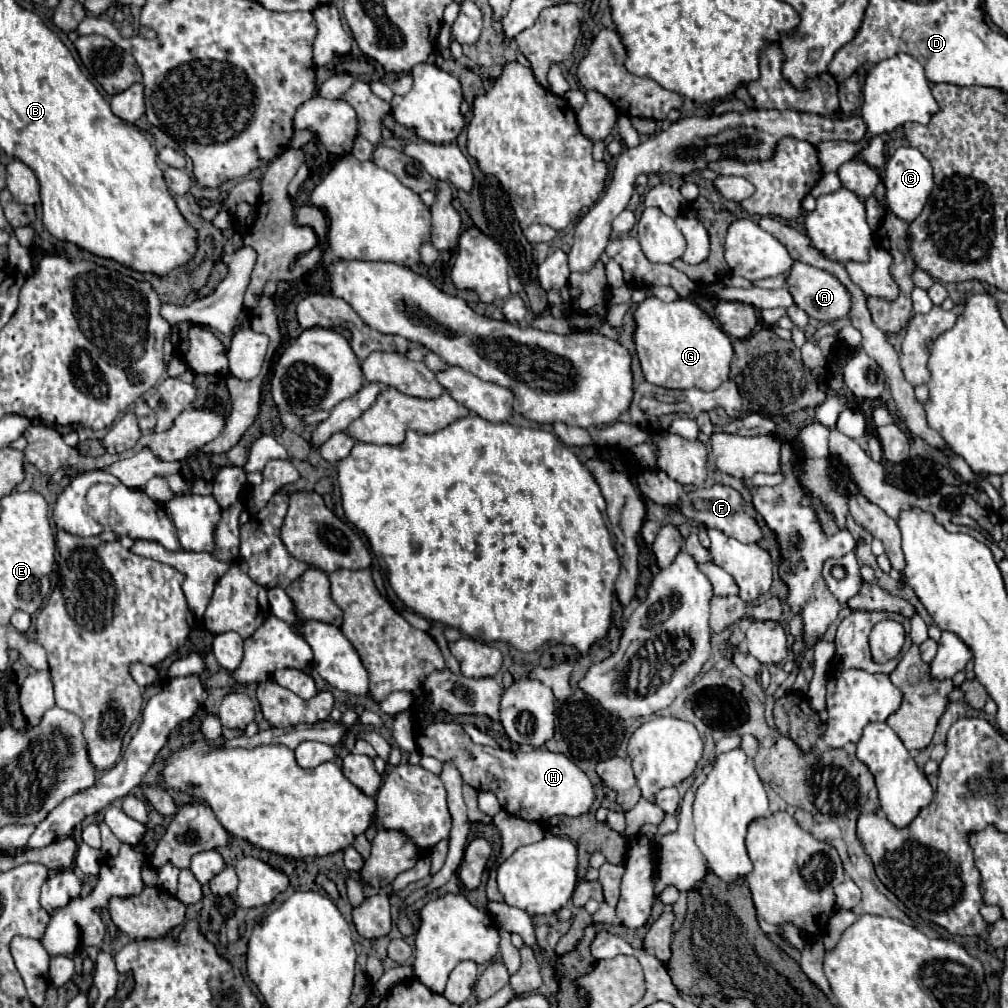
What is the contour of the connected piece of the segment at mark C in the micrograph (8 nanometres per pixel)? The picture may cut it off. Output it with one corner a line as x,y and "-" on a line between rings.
899,147
887,161
885,165
885,187
887,187
887,207
901,217
903,221
911,223
913,219
919,217
923,211
927,197
933,189
933,173
931,173
931,163
913,147

